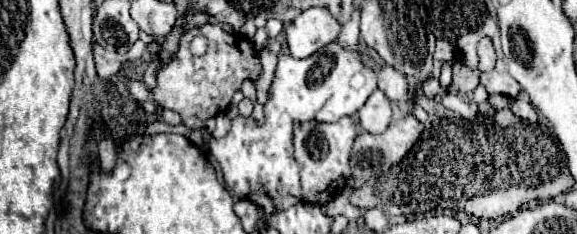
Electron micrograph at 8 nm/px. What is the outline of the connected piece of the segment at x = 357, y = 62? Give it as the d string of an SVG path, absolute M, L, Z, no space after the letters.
M339 42L317 50L313 56L297 60L279 56L271 98L263 106L265 124L255 126L251 118L237 116L225 138L209 140L209 154L219 162L225 184L239 198L247 198L265 214L281 212L301 202L299 166L293 158L293 124L301 120L333 122L341 116L355 114L371 92L377 90L379 76L363 62L363 54L353 48L343 48Z

